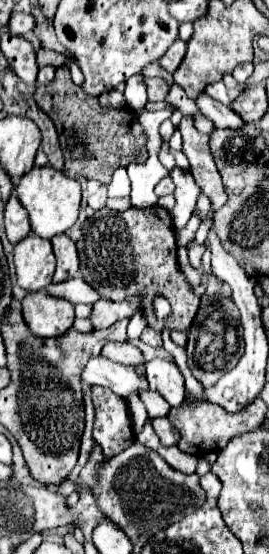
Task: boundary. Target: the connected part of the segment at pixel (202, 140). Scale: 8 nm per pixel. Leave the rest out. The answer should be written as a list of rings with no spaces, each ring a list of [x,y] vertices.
[[[183,116],[179,130],[183,134],[183,154],[191,162],[191,174],[195,176],[195,182],[201,186],[201,192],[211,198],[215,204],[215,210],[221,208],[227,200],[227,194],[221,184],[221,176],[215,168],[211,150],[209,150],[209,140],[211,134],[201,134],[195,124],[193,116]]]

